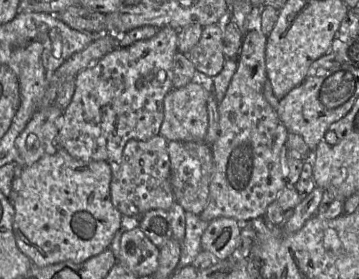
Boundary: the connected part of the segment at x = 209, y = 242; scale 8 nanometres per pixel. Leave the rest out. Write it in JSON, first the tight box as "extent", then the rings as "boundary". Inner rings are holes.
{"extent":[201,217,242,261],"boundary":[[[227,217],[210,221],[201,237],[201,248],[212,253],[216,261],[229,259],[237,246],[242,225]]]}

